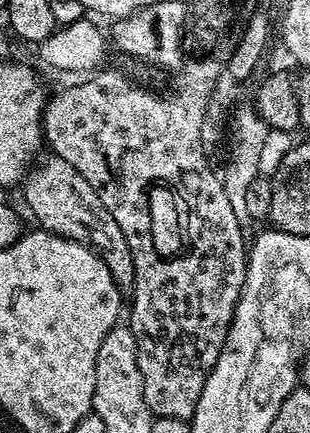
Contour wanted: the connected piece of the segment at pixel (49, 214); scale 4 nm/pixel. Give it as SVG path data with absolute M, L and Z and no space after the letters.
M45 154L31 168L30 174L23 180L23 187L24 203L40 222L37 223L39 230L91 247L106 269L110 269L121 292L131 292L134 285L134 257L130 253L130 245L126 245L126 233L122 233L118 221L114 221L114 213L110 213L98 193L94 193L94 185L90 185L90 181L86 181L86 177L82 177L82 173L78 173L70 161L60 155Z

